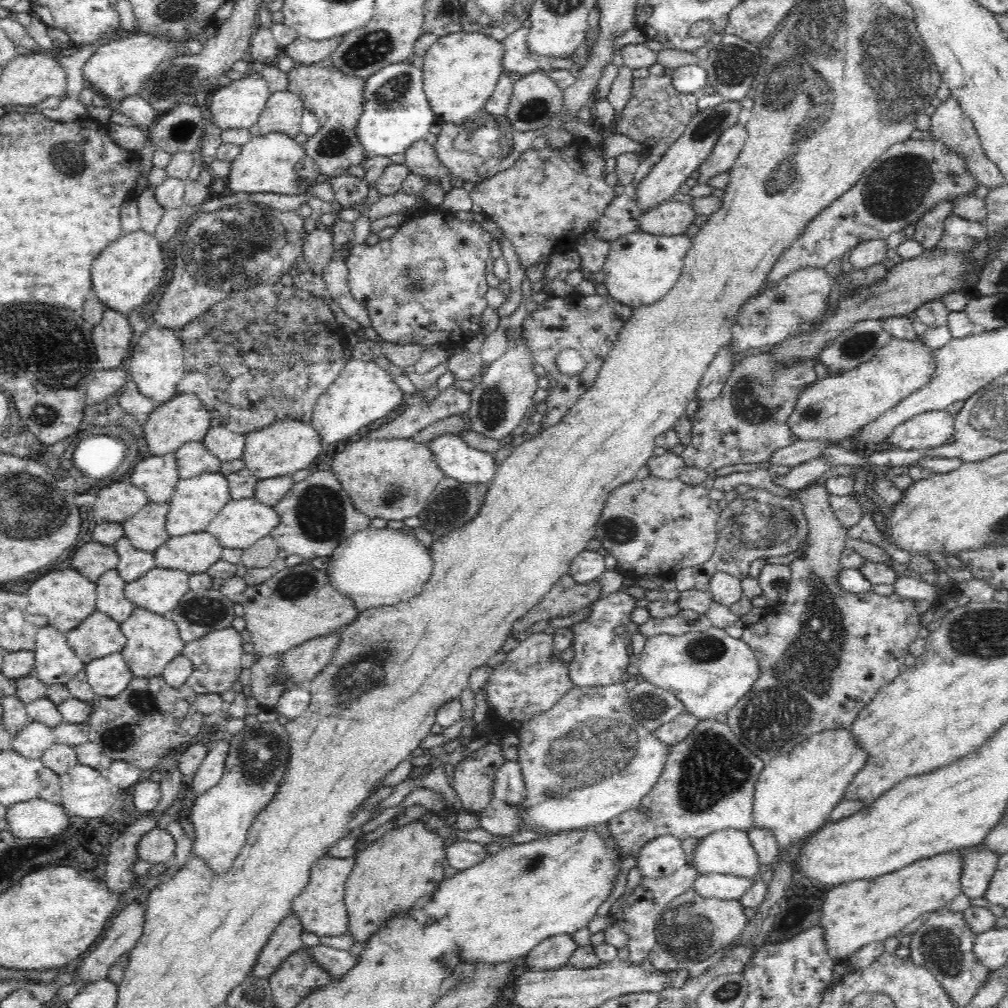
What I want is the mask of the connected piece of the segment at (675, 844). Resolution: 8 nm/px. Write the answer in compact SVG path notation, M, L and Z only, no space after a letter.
M666 835L647 842L639 850L635 866L644 879L650 880L670 876L687 863L682 839Z

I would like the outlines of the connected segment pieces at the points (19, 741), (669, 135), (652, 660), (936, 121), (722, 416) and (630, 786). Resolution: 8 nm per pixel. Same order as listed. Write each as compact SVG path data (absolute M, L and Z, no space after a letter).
M30 722L14 735L10 748L24 758L36 760L52 744L56 744L54 731L40 722Z
M649 75L644 79L634 79L632 83L631 97L622 109L622 114L617 118L617 123L612 126L616 133L625 134L639 142L646 148L647 154L656 154L662 156L671 144L683 135L688 123L698 114L697 100L698 95L695 93L678 92L671 83L672 79L668 76Z
M714 625L704 632L646 638L643 650L633 660L644 681L672 692L684 704L686 713L699 720L728 715L760 676L760 665L752 649L742 639L730 637L723 628Z
M950 96L949 99L937 107L931 116L931 126L929 129L932 139L944 141L944 144L948 145L950 149L956 151L956 153L966 159L968 171L972 171L974 179L976 179L978 184L983 186L983 189L987 188L989 190L1007 184L1007 180L1000 172L1000 169L986 156L974 123L965 116L955 96Z
M763 351L751 352L738 365L734 366L720 396L696 406L692 418L692 438L681 453L686 467L715 472L722 466L733 464L761 463L768 461L770 455L779 448L790 446L798 440L788 426L788 417L794 410L798 395L813 382L816 382L814 365L817 360L796 360L794 364L779 364L777 360Z
M624 684L599 687L576 685L572 692L566 692L566 696L556 706L524 722L522 728L514 733L520 739L517 764L522 769L526 789L521 804L524 828L520 828L520 831L546 829L550 834L556 834L584 830L598 824L608 824L628 809L640 808L643 796L651 791L666 766L670 745L658 740L652 731L641 727L624 712L623 703L628 694Z

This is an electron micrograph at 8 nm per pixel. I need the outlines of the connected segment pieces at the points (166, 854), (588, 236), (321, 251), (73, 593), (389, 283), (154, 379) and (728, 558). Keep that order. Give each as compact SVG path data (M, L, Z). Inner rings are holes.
M156 827L139 838L136 849L137 860L146 860L152 865L166 862L174 855L174 849L174 837L165 829Z
M594 230L587 231L577 241L576 251L580 254L582 261L579 270L584 276L585 273L592 275L602 271L610 250L609 242L602 241Z
M320 226L304 240L303 258L314 275L322 275L335 254L334 238L328 228Z
M73 568L46 574L44 578L36 580L32 588L28 590L30 614L44 614L50 626L58 628L60 632L68 632L76 628L97 609L96 590L96 582L88 580Z
M436 210L436 212L430 212L430 214L424 214L424 216L418 216L413 220L409 220L398 227L398 230L392 238L388 240L380 240L378 244L374 246L359 245L354 246L350 257L347 260L348 266L348 283L354 298L362 303L366 307L366 311L370 315L370 326L375 332L384 339L386 342L392 344L422 344L425 348L430 345L442 345L446 348L464 348L474 335L478 335L481 332L480 316L482 312L486 310L487 300L485 297L486 291L489 286L486 282L486 259L490 256L495 256L497 253L496 245L492 234L489 234L484 230L480 224L474 222L474 220L458 220L451 212L444 214L442 210Z
M151 326L140 336L129 360L128 379L138 384L140 392L152 398L158 405L172 399L178 392L176 386L185 374L184 345L178 331L170 328Z
M752 488L738 495L721 510L717 525L717 541L710 560L704 564L683 568L675 575L677 590L709 590L715 572L725 572L740 580L748 577L750 562L770 556L788 556L806 542L808 527L802 503L797 497L782 497L772 492Z

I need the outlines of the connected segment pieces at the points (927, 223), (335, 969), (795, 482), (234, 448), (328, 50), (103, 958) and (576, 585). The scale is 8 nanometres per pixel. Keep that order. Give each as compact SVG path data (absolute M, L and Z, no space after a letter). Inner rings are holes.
M954 201L938 204L932 211L926 212L915 225L913 239L924 246L924 253L932 253L943 238L946 218L953 213Z
M320 943L309 947L309 954L320 968L328 971L333 981L342 980L342 976L356 967L357 958L353 950L341 950Z
M818 456L808 462L792 467L792 470L788 474L777 476L773 478L773 481L778 486L798 492L799 490L808 488L812 482L820 478L832 466L836 465L832 465Z
M221 426L210 427L204 437L204 446L221 462L242 459L246 436Z
M299 35L290 46L284 46L283 52L292 57L295 63L306 65L320 62L323 58L331 57L332 53L340 46L343 35L326 40L310 40L304 35Z
M136 901L130 902L116 917L110 920L102 942L94 944L94 950L86 952L82 960L75 966L74 974L78 977L78 982L93 983L107 979L109 968L123 954L129 953L139 941L140 936L143 935L145 923L144 908L146 909L146 904L139 904Z
M570 572L564 573L531 611L516 620L511 630L522 633L540 620L570 616L600 599L601 595L602 587L598 580L580 584Z

